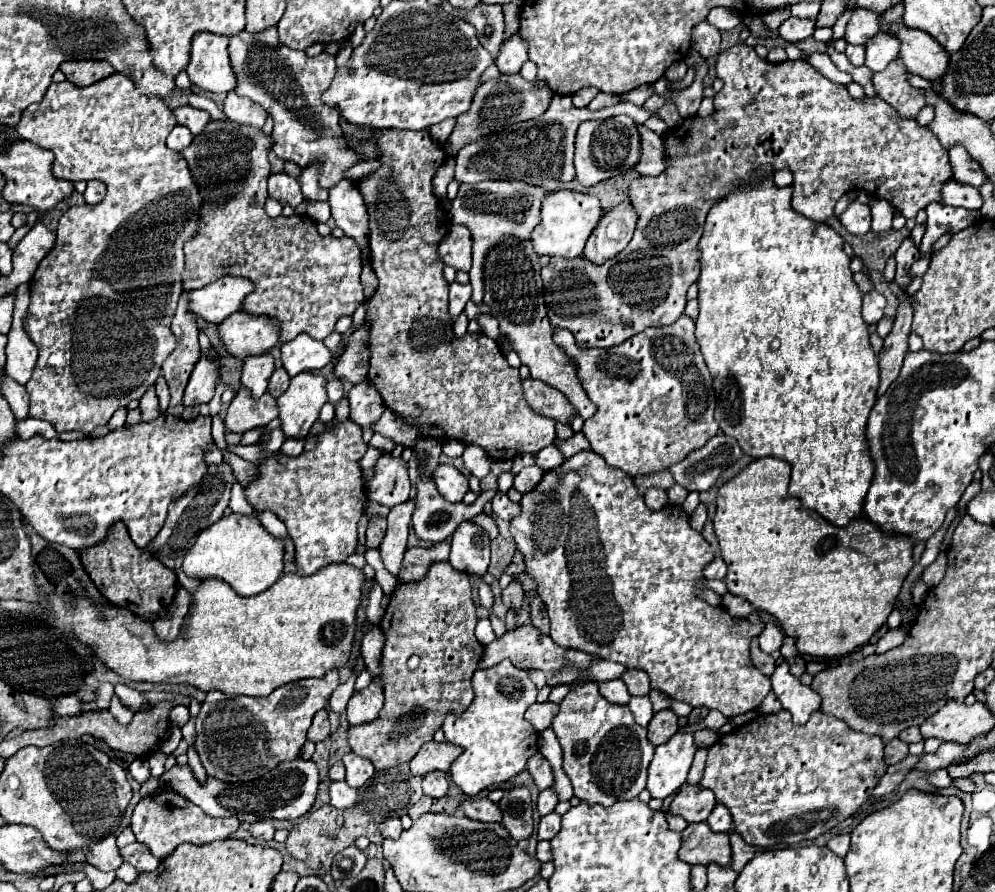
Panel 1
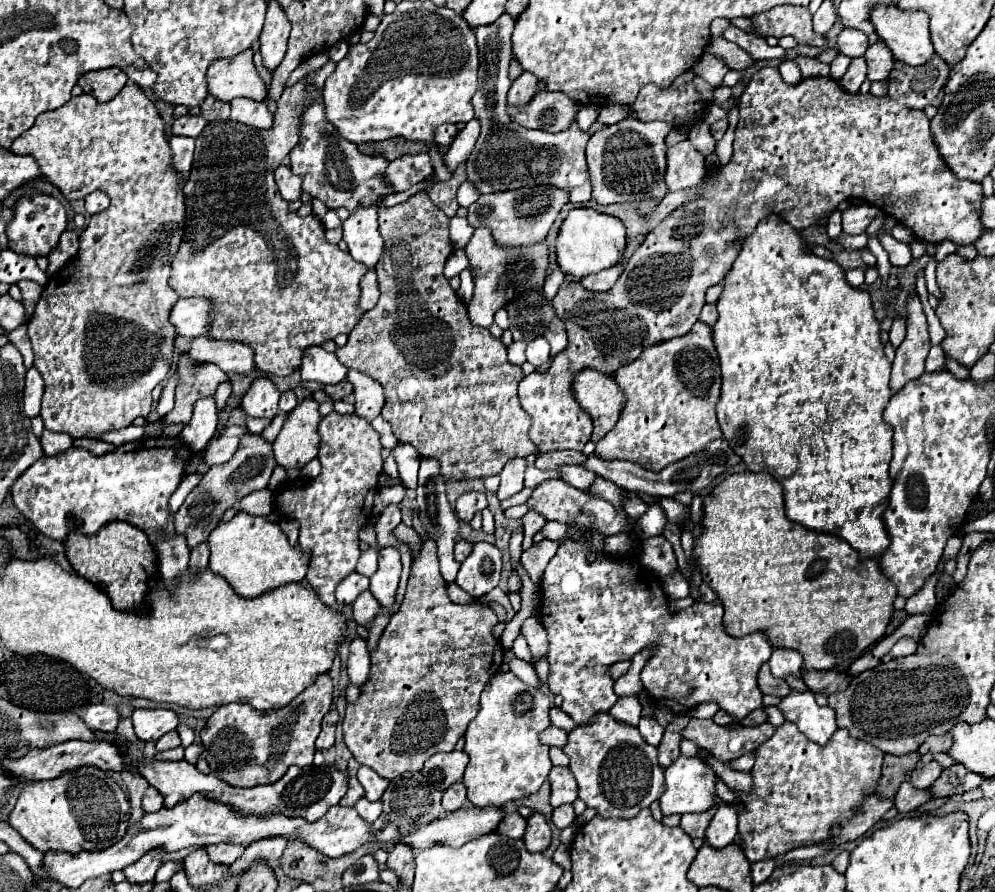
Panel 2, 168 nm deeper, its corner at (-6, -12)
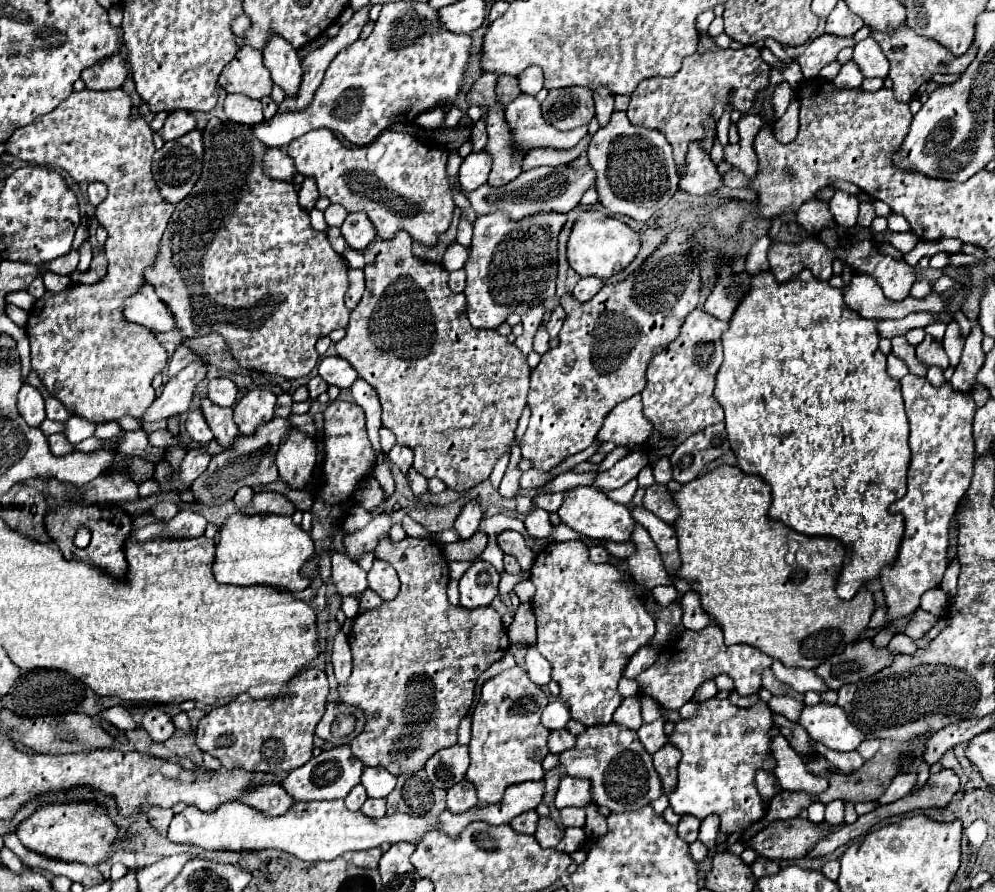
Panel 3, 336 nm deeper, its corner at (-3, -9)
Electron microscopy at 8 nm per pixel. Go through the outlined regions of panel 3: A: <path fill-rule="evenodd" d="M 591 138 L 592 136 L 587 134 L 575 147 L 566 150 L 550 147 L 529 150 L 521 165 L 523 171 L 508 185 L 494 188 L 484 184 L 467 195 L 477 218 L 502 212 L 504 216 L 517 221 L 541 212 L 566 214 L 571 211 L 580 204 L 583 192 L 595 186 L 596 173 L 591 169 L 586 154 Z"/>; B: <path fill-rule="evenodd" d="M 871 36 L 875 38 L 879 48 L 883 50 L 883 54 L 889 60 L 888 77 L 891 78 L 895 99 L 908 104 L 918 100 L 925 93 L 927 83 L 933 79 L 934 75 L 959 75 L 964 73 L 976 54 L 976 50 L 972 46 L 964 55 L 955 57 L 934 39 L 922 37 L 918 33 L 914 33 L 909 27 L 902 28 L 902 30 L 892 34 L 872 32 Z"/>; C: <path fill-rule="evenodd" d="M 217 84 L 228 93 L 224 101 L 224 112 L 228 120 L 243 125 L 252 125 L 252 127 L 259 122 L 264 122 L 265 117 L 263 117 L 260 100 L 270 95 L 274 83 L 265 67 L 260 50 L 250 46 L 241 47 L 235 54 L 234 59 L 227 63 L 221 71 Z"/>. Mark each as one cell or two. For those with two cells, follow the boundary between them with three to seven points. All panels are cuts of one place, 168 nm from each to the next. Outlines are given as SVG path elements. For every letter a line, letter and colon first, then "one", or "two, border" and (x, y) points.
A: two, border (585, 152), (582, 152), (566, 164), (535, 166), (521, 172)
B: one
C: two, border (228, 94), (242, 93), (259, 100)

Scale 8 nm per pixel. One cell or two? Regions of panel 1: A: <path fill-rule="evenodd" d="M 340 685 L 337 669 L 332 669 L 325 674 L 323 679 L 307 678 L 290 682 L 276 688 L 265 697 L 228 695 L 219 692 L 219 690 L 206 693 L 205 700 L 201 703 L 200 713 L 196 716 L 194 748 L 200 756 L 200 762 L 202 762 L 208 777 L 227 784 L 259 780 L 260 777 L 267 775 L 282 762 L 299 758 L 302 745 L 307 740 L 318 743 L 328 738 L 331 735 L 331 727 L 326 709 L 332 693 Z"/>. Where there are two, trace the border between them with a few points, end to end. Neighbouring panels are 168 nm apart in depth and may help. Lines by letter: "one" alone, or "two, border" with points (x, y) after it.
A: two, border (325, 709), (320, 709), (311, 719), (311, 723), (306, 731), (307, 739)

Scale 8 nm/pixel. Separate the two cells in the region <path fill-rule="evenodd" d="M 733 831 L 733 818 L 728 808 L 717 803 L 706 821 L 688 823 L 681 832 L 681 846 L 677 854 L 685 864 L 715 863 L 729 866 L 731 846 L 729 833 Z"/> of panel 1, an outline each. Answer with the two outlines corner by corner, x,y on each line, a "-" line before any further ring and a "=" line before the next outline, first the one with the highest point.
717,803
714,810
710,813
705,821
710,825
710,828
714,832
718,833
730,833
733,831
733,818
728,808
725,808
723,804
=
701,821
688,823
681,838
677,854
681,862
703,866
711,863
729,866
731,863
729,833
714,832
707,822

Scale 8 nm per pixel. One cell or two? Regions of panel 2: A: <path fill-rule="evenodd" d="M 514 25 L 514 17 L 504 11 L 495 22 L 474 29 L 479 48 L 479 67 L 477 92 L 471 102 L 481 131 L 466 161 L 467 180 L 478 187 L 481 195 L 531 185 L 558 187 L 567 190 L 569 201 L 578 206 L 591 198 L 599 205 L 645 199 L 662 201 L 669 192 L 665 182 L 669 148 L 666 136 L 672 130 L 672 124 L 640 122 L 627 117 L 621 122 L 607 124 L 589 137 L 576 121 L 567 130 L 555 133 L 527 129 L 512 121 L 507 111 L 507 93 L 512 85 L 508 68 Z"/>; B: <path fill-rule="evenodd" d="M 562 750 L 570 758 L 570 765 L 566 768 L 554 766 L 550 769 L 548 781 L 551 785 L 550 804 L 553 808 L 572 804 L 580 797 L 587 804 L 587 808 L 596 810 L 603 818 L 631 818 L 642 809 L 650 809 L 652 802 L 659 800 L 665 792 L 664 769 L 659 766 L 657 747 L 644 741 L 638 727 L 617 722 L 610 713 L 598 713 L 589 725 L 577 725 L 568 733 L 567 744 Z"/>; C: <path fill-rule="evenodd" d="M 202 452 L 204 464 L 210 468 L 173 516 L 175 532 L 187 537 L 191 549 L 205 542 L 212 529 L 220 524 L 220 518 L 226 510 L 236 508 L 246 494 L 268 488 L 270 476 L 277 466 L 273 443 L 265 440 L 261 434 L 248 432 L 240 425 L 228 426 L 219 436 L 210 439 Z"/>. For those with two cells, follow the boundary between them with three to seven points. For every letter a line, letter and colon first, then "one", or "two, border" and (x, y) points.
A: two, border (589, 137), (584, 151), (593, 197)
B: two, border (567, 766), (577, 784), (577, 794), (579, 796)
C: two, border (246, 430), (238, 440), (238, 445), (233, 455), (227, 460), (210, 467)

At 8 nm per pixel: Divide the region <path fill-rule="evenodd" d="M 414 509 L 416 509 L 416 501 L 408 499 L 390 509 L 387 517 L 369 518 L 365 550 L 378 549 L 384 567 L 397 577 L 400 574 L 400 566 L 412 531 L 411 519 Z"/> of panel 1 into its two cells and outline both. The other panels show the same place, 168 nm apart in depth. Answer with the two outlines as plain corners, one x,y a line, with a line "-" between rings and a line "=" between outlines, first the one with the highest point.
408,499
408,501
398,504
390,509
387,520
387,530
384,539
381,540
378,552
382,556
384,567
390,574
397,576
400,574
400,566
404,560
407,542
411,529
411,519
416,509
416,501
=
382,516
369,518
370,522
366,531
365,550
379,548
387,530
387,520

